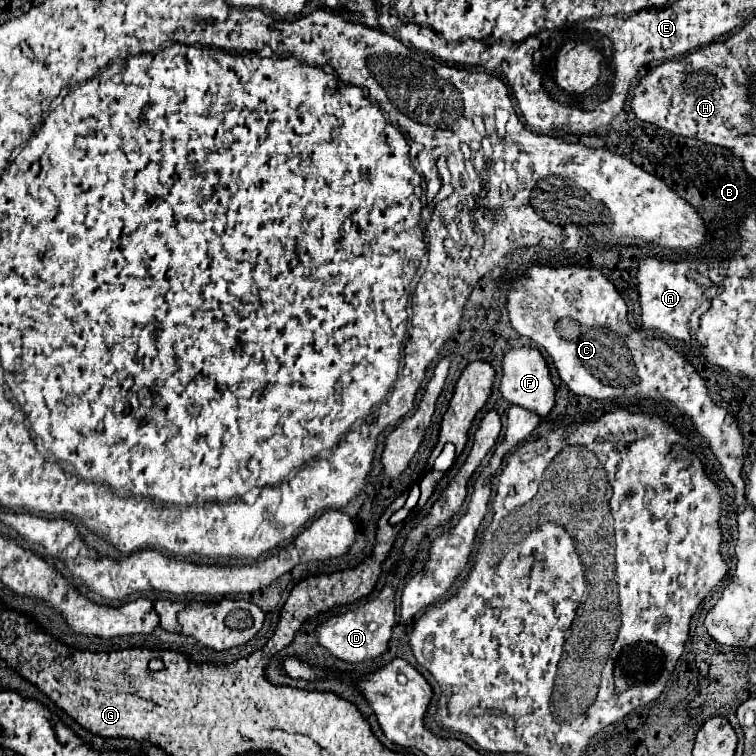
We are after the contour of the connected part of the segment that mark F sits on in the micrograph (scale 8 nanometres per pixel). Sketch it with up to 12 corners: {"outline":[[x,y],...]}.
{"outline":[[532,347],[506,353],[500,393],[540,415],[554,409],[548,363]]}

